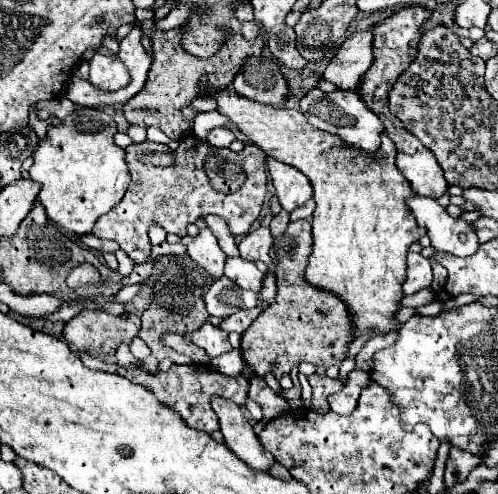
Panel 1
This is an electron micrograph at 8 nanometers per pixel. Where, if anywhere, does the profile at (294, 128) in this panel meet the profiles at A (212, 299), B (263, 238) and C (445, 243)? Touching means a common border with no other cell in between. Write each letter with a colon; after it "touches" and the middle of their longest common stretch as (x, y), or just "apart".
A: apart
B: apart
C: touches (414, 215)

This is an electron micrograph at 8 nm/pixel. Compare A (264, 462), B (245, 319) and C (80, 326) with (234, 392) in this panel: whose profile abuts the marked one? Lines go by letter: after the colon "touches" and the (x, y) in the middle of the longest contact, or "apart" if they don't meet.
A: touches (214, 410)
B: apart
C: touches (89, 354)

